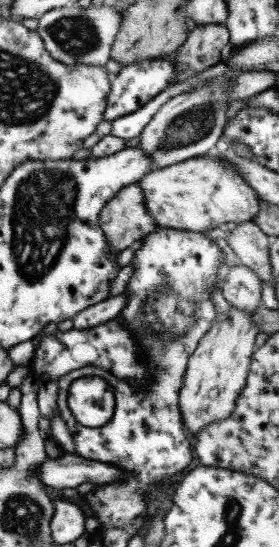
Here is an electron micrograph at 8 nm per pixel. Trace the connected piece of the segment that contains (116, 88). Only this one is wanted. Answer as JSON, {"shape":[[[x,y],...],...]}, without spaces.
{"shape":[[[173,55],[168,58],[156,58],[156,60],[144,60],[122,65],[120,71],[111,78],[102,121],[112,123],[116,118],[131,114],[155,98],[160,91],[165,90],[176,73],[172,59],[174,59]]]}

